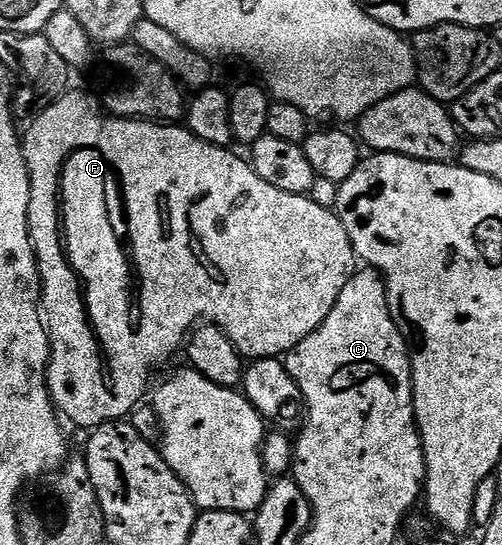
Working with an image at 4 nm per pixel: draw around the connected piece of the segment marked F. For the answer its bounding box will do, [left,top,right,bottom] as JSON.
[22,92,356,428]

